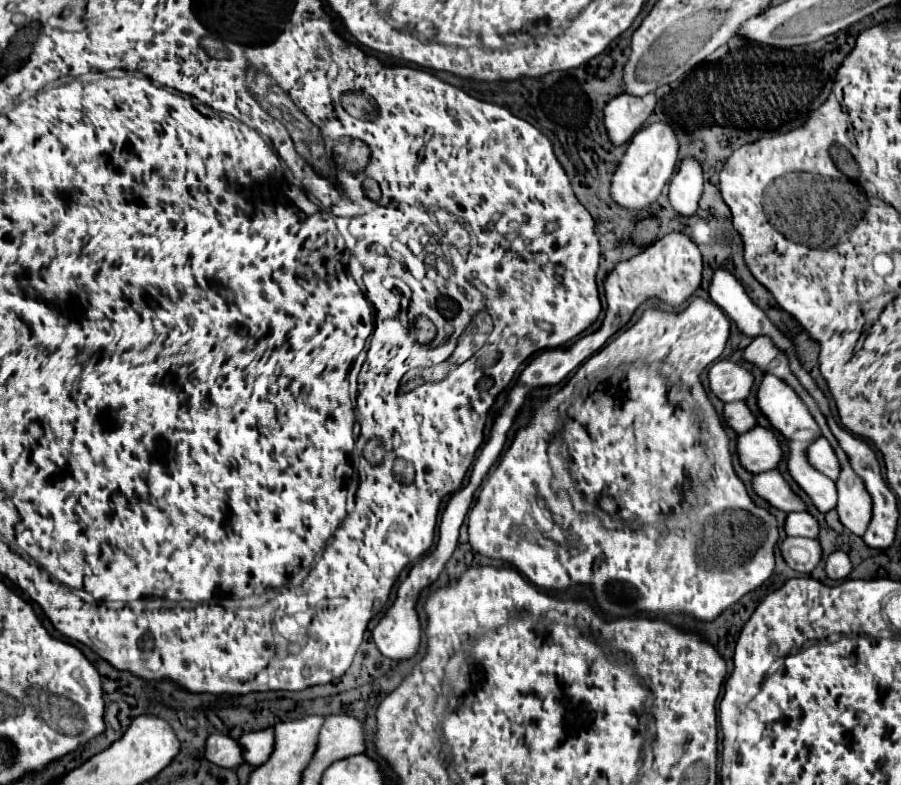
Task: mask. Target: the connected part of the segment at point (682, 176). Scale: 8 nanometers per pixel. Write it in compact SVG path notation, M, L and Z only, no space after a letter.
M685 156L669 184L669 200L681 216L697 212L697 202L703 194L703 168L695 156Z

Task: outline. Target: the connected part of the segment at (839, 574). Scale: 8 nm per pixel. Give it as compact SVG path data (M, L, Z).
M837 550L827 558L827 576L833 580L841 580L847 578L853 572L853 562L849 558L849 554Z

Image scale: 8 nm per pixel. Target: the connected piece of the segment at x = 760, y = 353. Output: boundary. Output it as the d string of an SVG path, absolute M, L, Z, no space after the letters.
M757 336L743 352L743 358L751 364L755 364L757 368L761 368L767 374L775 374L777 378L785 380L787 384L791 384L791 388L795 388L795 392L799 396L811 396L809 392L805 392L805 388L801 386L801 382L793 376L791 368L789 368L789 358L783 350L779 350L773 340L769 336Z

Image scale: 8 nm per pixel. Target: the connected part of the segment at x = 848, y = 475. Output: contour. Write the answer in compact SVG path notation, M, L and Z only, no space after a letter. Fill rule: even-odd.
M839 454L839 460L841 460L841 476L837 480L839 520L853 534L863 536L873 518L873 498L867 492L861 476L857 476L855 470L851 468L849 456Z

